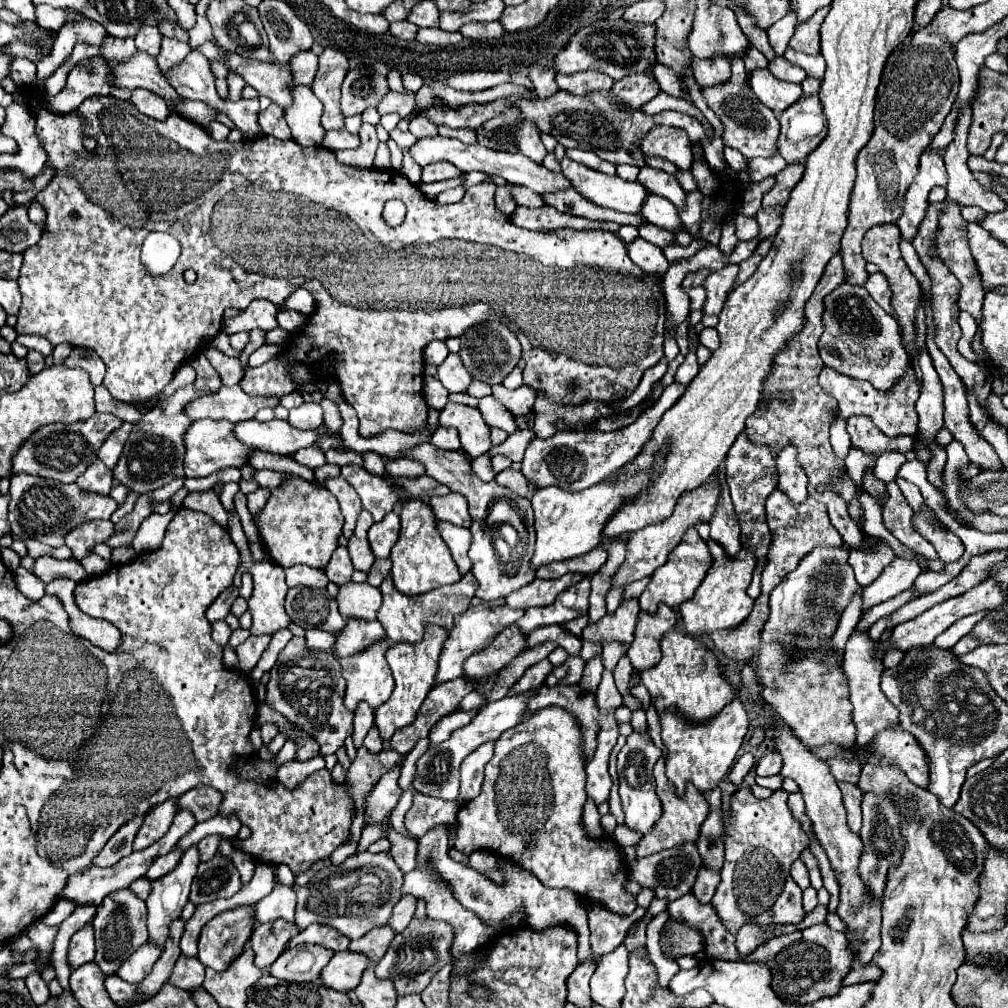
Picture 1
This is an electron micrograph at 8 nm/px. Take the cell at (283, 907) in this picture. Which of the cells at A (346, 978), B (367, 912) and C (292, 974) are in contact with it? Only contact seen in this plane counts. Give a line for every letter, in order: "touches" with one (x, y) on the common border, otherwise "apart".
A: apart
B: touches (296, 902)
C: apart

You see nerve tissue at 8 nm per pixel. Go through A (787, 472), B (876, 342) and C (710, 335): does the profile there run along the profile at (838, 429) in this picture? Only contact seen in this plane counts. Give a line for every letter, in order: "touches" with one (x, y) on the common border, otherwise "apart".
A: apart
B: apart
C: apart

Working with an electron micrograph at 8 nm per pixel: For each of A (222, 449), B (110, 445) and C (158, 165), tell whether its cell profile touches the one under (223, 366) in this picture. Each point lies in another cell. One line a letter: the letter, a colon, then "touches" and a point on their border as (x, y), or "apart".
A: apart
B: apart
C: touches (243, 375)

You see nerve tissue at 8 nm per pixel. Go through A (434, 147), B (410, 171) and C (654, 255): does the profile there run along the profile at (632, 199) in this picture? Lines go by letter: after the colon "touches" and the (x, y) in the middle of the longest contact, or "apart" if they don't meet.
A: touches (567, 179)
B: apart
C: apart

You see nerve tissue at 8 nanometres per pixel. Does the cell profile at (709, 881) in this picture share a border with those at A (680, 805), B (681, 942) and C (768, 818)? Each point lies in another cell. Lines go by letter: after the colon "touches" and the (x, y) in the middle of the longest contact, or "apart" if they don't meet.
A: apart
B: apart
C: touches (717, 886)

